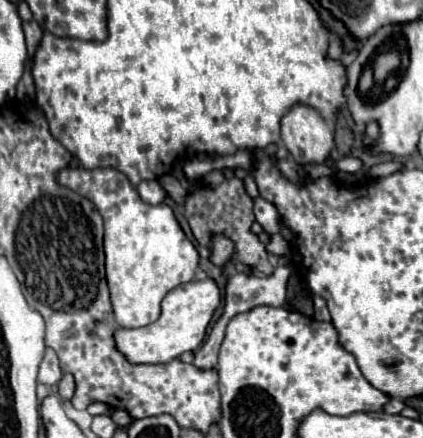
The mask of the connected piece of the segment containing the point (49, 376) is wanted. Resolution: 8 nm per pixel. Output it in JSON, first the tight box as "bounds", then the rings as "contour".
{"bounds":[39,347,63,385],"contour":[[[47,347],[45,357],[43,357],[41,365],[39,365],[39,383],[55,385],[55,383],[59,383],[61,377],[63,377],[63,373],[61,373],[61,367],[59,367],[57,353]]]}

